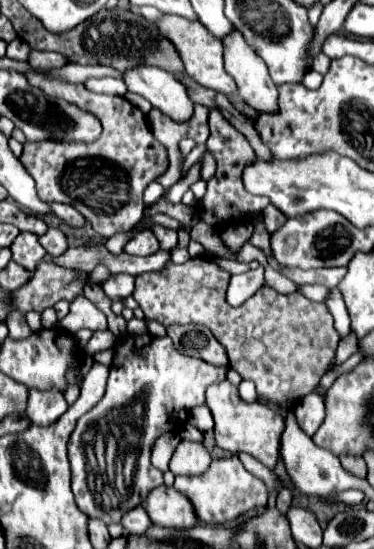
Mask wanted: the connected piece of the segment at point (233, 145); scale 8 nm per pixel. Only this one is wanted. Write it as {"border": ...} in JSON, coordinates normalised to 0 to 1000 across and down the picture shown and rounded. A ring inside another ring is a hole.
{"border":[[[567,197],[561,200],[561,251],[551,259],[551,270],[572,281],[578,288],[578,321],[556,332],[556,353],[535,364],[535,390],[545,390],[545,383],[572,383],[572,368],[642,368],[647,372],[647,386],[652,390],[668,390],[668,386],[701,386],[722,368],[717,361],[701,361],[701,357],[674,357],[652,346],[647,339],[647,310],[652,302],[679,288],[679,277],[663,262],[663,255],[588,208],[588,200]],[[599,251],[610,251],[610,262],[599,262]]]}

